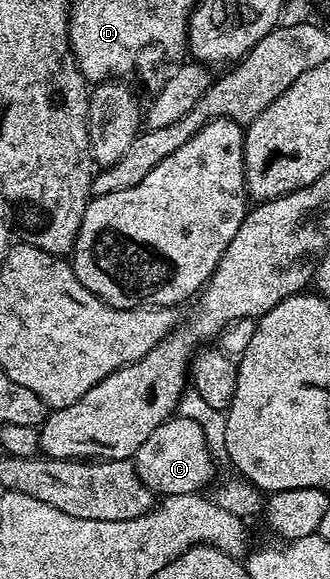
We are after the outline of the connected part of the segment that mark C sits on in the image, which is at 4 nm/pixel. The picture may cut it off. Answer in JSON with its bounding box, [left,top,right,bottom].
[132,417,214,496]

